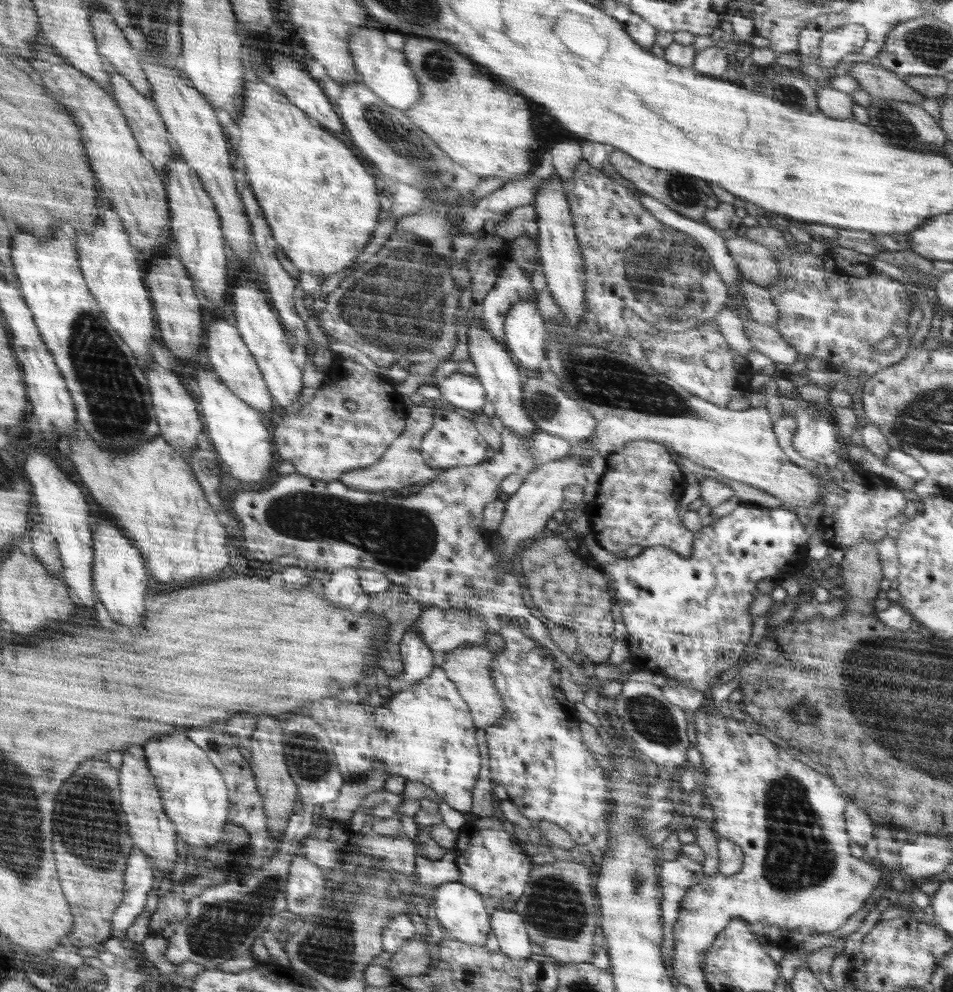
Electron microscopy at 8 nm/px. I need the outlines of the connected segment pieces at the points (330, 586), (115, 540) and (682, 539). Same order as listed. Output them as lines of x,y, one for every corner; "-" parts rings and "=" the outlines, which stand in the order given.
342,568
331,571
330,582
322,586
322,596
336,606
350,608
360,590
357,570
358,568
=
106,520
95,522
93,532
93,579
94,590
98,591
98,600
102,606
106,606
108,614
122,626
134,626
134,630
140,630
142,616
146,612
144,608
144,592
148,586
146,568
144,568
143,554
139,548
134,548
128,538
120,534
114,524
=
634,440
627,442
625,448
605,457
606,476
599,482
598,493
594,500
585,505
585,514
593,526
596,542
609,553
625,551
629,546
642,546
644,549
654,546
667,546
680,555
689,555
693,549
693,532
684,528
676,516
676,508
686,490
686,478
676,466
668,449
653,440

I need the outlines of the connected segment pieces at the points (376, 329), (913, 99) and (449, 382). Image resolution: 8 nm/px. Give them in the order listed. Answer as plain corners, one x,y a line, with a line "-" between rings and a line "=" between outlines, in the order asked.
394,229
376,254
324,296
326,305
317,316
321,329
332,341
347,343
365,353
378,366
390,366
402,356
410,365
438,362
448,360
454,350
458,350
454,315
459,307
460,293
454,282
454,258
438,254
434,242
422,242
422,238
416,238
411,232
=
855,62
847,70
859,84
859,88
878,99
897,100
921,106
923,94
914,90
897,74
872,65
870,62
=
452,374
444,378
437,386
441,398
447,400
454,407
471,412
484,410
487,394
478,378
466,374

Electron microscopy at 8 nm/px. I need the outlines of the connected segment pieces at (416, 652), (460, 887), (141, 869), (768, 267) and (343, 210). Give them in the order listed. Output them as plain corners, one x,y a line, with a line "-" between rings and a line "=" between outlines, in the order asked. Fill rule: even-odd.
414,624
404,633
403,639
400,641
400,654
402,664
404,664
402,674
396,676
394,680
390,680
390,684
388,684
393,693
411,688
423,678
430,676
430,671
437,663
435,656
421,639
=
463,882
444,883
436,888
434,908
440,924
447,929
449,936
466,944
485,944
488,934
492,931
492,914
480,892
473,890
472,887
466,887
=
134,850
134,858
130,858
130,870
126,870
124,900
112,918
114,938
122,938
127,928
144,912
148,892
153,890
152,868
148,856
140,850
=
727,234
725,241
744,279
764,288
779,279
779,268
769,248
746,237
730,234
=
261,78
246,83
244,106
241,113
235,118
235,122
240,130
236,160
240,160
246,166
245,180
249,182
249,187
262,207
266,222
269,224
278,247
293,262
300,273
314,273
321,276
323,280
330,274
340,272
353,265
356,257
362,254
362,250
366,250
366,246
370,246
370,242
374,242
374,234
378,234
378,218
382,218
382,194
386,188
386,180
381,176
374,177
374,174
370,174
370,170
366,170
366,162
362,162
362,158
358,158
358,154
354,154
354,150
350,150
350,146
346,146
346,142
343,142
342,138
338,138
339,134
336,134
335,130
328,130
325,126
314,122
305,111
294,106
294,103
291,103
286,95
276,91
272,81

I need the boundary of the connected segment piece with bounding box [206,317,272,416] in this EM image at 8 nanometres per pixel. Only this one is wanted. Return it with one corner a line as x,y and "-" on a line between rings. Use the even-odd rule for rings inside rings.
218,317
206,330
206,356
208,356
209,369
224,383
235,395
246,398
250,406
262,412
262,416
272,416
272,394
268,392
264,376
261,370
256,368
257,362
252,358
253,354
248,352
245,339
240,338
239,330
232,326
226,318

